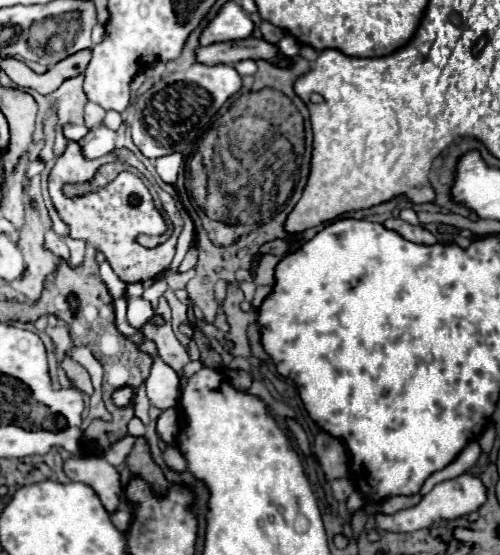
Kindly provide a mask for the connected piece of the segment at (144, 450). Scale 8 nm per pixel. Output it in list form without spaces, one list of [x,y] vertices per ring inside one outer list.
[[[144,436],[136,438],[136,444],[134,444],[132,452],[128,454],[128,468],[134,476],[142,476],[146,482],[150,482],[150,486],[154,488],[156,494],[164,494],[168,490],[164,472],[154,462],[154,458],[150,454],[150,444],[146,442]]]

